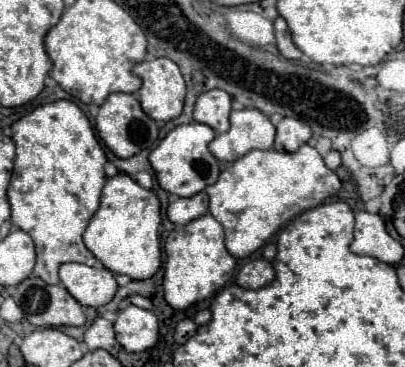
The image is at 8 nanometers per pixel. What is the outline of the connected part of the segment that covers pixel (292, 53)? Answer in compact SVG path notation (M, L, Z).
M278 17L274 21L274 29L276 29L276 45L278 45L280 53L286 59L300 59L302 57L302 51L294 45L292 35L290 35L290 29L288 29L288 23L282 17Z

